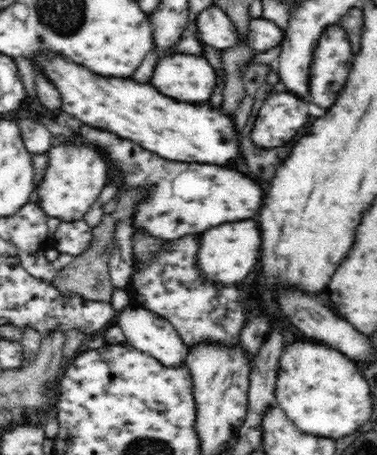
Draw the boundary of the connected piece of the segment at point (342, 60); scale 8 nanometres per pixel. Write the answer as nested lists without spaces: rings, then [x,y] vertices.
[[[339,24],[328,26],[319,37],[310,68],[311,102],[329,108],[339,98],[349,70],[351,70],[353,50],[346,30]]]

